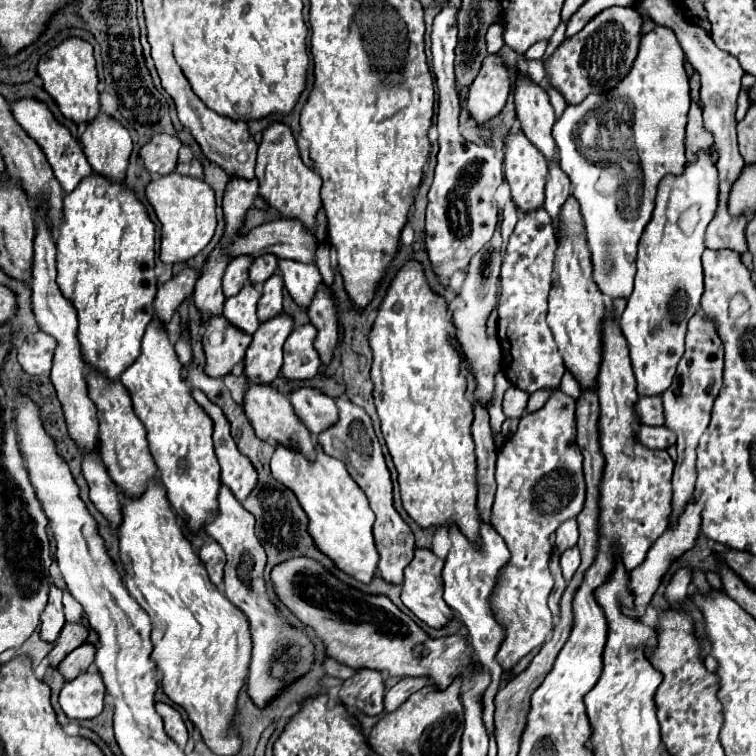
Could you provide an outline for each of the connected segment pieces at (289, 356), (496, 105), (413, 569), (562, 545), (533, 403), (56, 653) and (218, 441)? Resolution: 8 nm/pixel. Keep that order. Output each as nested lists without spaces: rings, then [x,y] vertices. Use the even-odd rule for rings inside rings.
[[[308,323],[302,327],[296,327],[286,343],[284,343],[284,365],[282,365],[282,377],[294,381],[312,379],[318,373],[320,359],[314,349],[314,337],[316,329]]]
[[[498,53],[488,55],[482,63],[482,69],[476,81],[470,85],[470,91],[468,91],[466,105],[468,105],[470,117],[476,119],[478,123],[484,123],[496,117],[508,99],[510,85],[512,81],[504,59]]]
[[[416,549],[412,563],[404,569],[404,585],[402,585],[400,599],[420,621],[424,621],[432,629],[446,627],[454,617],[452,609],[442,599],[442,589],[444,589],[442,567],[444,567],[444,561],[438,559],[430,549]]]
[[[576,519],[566,521],[558,531],[556,531],[556,553],[564,553],[568,547],[574,547],[578,541],[578,523]]]
[[[540,391],[540,393],[534,393],[534,395],[530,395],[530,401],[528,401],[528,407],[526,407],[526,411],[528,413],[534,413],[534,411],[538,411],[544,403],[546,403],[546,399],[550,397],[550,393],[552,391]]]
[[[66,623],[48,655],[48,661],[52,667],[58,667],[60,661],[74,651],[78,645],[82,645],[88,639],[88,629],[82,623]]]
[[[192,389],[192,397],[208,413],[208,417],[214,423],[212,439],[214,439],[214,451],[216,451],[218,463],[222,467],[222,481],[236,495],[238,501],[244,501],[248,493],[254,489],[258,481],[258,473],[252,467],[250,459],[236,449],[236,443],[230,435],[230,423],[226,421],[222,409],[212,401],[208,401],[208,397],[200,393],[200,389]]]

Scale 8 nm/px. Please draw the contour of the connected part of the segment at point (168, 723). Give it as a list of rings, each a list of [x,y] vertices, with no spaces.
[[[156,703],[156,713],[162,717],[164,731],[168,733],[168,737],[178,747],[184,747],[188,741],[188,731],[186,731],[186,725],[184,725],[180,713],[172,705],[166,705],[166,703]]]

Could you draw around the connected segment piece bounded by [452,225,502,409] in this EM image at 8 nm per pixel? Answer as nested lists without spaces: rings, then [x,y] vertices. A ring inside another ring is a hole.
[[[500,225],[492,237],[492,241],[488,241],[488,245],[484,245],[482,251],[478,251],[468,265],[466,271],[466,279],[458,291],[458,299],[462,299],[462,307],[454,309],[452,313],[452,323],[456,327],[456,341],[460,345],[460,353],[468,365],[468,371],[474,375],[474,401],[480,403],[484,409],[488,409],[492,405],[494,399],[494,377],[496,373],[500,373],[500,363],[502,363],[502,347],[500,347],[500,339],[498,337],[490,337],[486,333],[486,321],[492,315],[492,311],[496,309],[496,283],[500,277],[500,265],[502,265],[502,257],[500,257],[500,249],[502,249],[502,237],[500,237]],[[484,255],[490,255],[488,263],[484,263]],[[488,265],[490,275],[484,277],[484,267]],[[486,365],[488,365],[488,373],[492,375],[492,379],[488,379],[486,383]]]

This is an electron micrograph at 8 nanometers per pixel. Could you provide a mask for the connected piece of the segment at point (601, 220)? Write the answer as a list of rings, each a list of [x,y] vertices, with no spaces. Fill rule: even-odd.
[[[656,27],[640,39],[640,49],[630,73],[612,89],[602,105],[598,95],[588,95],[580,105],[568,105],[552,127],[560,167],[570,177],[572,195],[578,199],[584,217],[586,241],[592,257],[592,277],[598,289],[610,299],[628,299],[636,275],[636,245],[654,211],[656,185],[668,173],[684,173],[684,137],[690,109],[690,87],[684,69],[684,51],[672,29]]]

